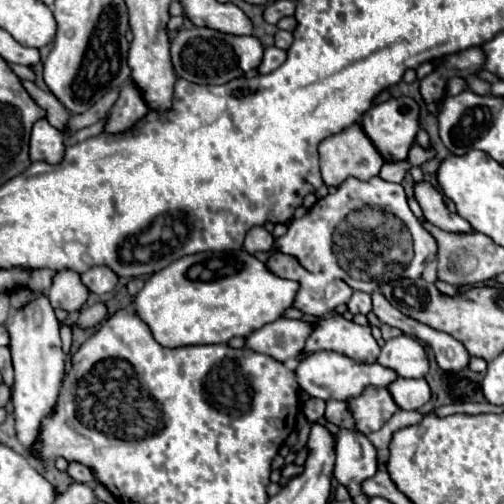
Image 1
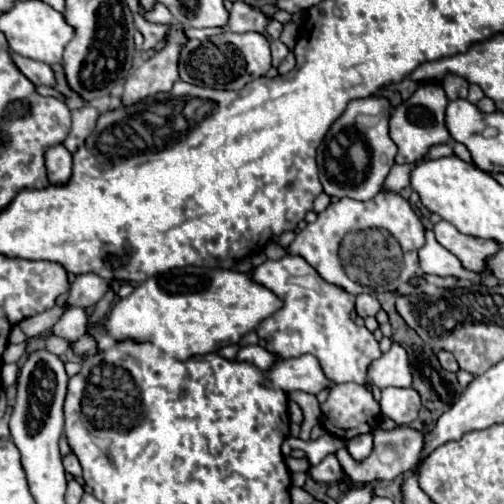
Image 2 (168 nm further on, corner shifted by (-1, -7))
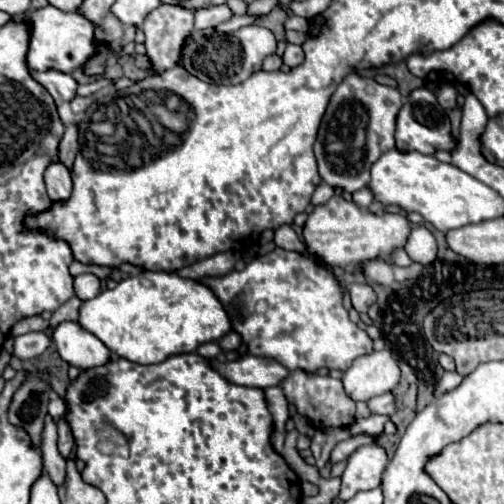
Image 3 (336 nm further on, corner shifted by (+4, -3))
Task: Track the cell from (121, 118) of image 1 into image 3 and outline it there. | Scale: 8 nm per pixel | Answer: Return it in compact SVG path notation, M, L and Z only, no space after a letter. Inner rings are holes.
M161 4L145 18L143 32L151 74L161 74L177 66L183 44L193 32L193 10Z

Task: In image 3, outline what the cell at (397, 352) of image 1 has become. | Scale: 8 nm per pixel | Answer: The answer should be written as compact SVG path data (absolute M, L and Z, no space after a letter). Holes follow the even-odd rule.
M389 350L361 356L343 374L345 392L355 400L371 400L373 396L391 392L399 384L401 372Z

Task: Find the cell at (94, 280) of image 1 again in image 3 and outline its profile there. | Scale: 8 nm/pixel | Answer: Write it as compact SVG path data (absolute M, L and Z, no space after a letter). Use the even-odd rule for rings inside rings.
M81 274L75 278L73 288L75 288L75 296L85 302L101 292L101 280L95 274Z

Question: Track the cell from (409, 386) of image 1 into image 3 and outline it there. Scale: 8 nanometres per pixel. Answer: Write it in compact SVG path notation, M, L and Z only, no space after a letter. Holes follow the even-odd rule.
M391 392L381 394L381 396L375 396L375 398L371 398L367 404L369 404L369 410L371 410L373 414L393 416L393 414L397 412L397 398L395 398Z

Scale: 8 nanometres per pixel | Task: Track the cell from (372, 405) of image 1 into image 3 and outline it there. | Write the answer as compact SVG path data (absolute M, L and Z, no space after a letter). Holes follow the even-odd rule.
M293 370L281 384L287 400L295 404L297 412L311 420L315 428L347 428L355 422L355 402L343 390L341 380L331 376L313 376L303 370Z

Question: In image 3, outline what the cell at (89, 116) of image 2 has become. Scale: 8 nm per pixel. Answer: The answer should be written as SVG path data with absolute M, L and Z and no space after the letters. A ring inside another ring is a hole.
M67 124L67 126L65 126L65 134L63 134L63 138L61 138L61 144L59 144L59 160L61 160L67 168L71 168L77 150L79 150L77 124Z

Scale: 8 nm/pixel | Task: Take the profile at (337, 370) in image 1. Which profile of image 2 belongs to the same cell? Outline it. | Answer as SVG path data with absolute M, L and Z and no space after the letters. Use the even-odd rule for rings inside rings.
M314 356L276 360L266 370L266 380L270 386L284 392L302 390L310 394L318 394L322 388L332 384L326 376L322 376L322 368L318 368L318 360L314 360Z

